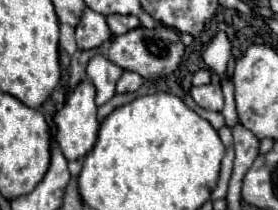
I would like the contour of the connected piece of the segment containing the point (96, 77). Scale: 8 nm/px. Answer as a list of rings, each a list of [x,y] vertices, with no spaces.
[[[97,54],[91,58],[91,62],[87,66],[87,78],[97,88],[97,98],[95,98],[97,106],[103,106],[105,102],[109,102],[113,98],[115,84],[121,74],[123,74],[123,68],[119,68],[117,64],[107,60],[105,56]]]

